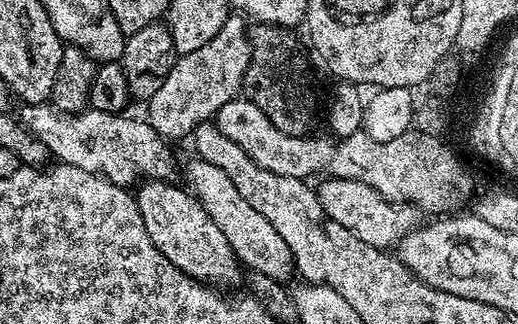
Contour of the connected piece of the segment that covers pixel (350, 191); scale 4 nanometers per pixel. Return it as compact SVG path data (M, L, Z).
M326 177L318 181L315 189L319 204L323 204L323 212L335 220L335 224L343 224L347 232L355 232L359 240L371 244L380 250L389 250L403 241L411 231L422 225L423 214L417 207L407 202L387 200L371 184L363 184L363 180L354 178Z

